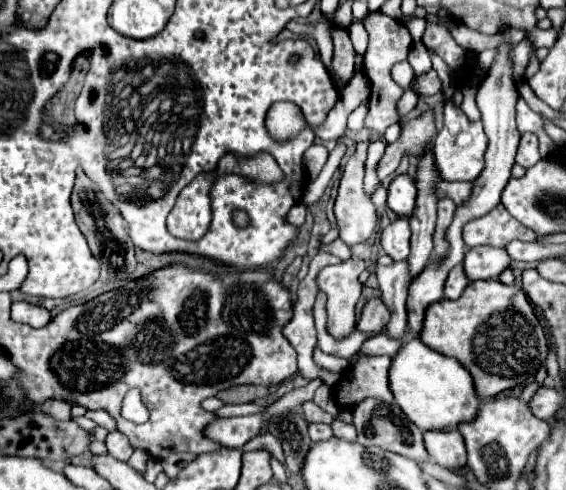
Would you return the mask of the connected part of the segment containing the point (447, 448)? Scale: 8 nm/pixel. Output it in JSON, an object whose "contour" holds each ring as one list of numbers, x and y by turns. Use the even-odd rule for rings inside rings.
{"contour":[[428,430,424,432,424,446,428,454,434,458,434,462,448,470,466,466,466,446,458,430,450,430,450,432]]}

